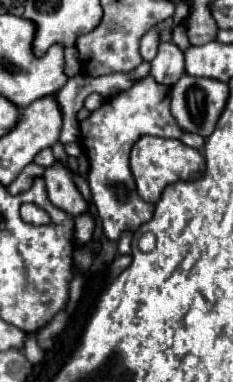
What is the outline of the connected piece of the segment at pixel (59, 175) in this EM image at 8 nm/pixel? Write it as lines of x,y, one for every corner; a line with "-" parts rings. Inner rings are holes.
56,161
52,167
48,167
44,171
44,181
46,181
48,199
58,209
62,209
74,217
88,211
90,205
78,191
78,187
74,183
74,173
62,161

